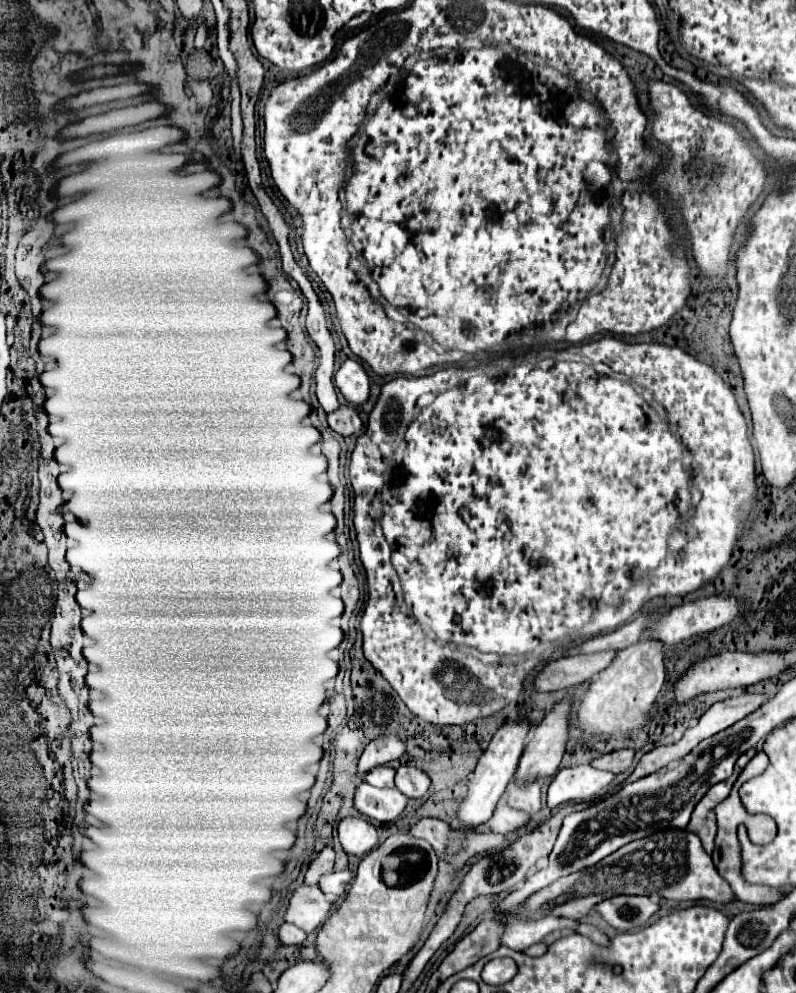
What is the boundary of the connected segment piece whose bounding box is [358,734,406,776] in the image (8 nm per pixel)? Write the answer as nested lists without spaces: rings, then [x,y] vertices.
[[[394,734],[378,736],[364,748],[364,754],[358,762],[358,774],[364,776],[368,770],[376,768],[378,764],[382,766],[392,760],[398,760],[404,752],[406,752],[406,744],[398,736]]]

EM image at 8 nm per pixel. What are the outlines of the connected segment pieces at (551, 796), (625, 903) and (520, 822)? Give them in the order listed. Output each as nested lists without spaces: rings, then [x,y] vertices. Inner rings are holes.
[[[590,764],[562,768],[548,786],[548,808],[598,800],[606,794],[612,780],[612,772],[596,770]]]
[[[612,896],[596,906],[602,918],[618,932],[630,932],[646,926],[658,908],[658,902],[648,896]]]
[[[500,804],[496,806],[492,818],[478,826],[480,832],[498,832],[498,834],[508,834],[508,832],[516,832],[516,830],[522,830],[528,826],[528,820],[530,816],[524,814],[522,810],[514,810],[506,804]]]

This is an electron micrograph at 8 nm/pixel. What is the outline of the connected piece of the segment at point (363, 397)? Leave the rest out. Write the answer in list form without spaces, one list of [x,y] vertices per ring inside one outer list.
[[[346,360],[340,370],[336,372],[336,386],[342,392],[342,396],[350,404],[364,404],[370,396],[370,380],[368,374],[364,372],[362,364],[356,360]]]

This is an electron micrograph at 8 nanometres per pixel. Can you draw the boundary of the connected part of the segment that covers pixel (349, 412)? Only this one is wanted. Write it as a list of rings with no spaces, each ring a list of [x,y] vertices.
[[[342,404],[336,412],[328,414],[328,424],[334,432],[342,434],[344,438],[350,438],[362,432],[362,420],[350,404]]]

